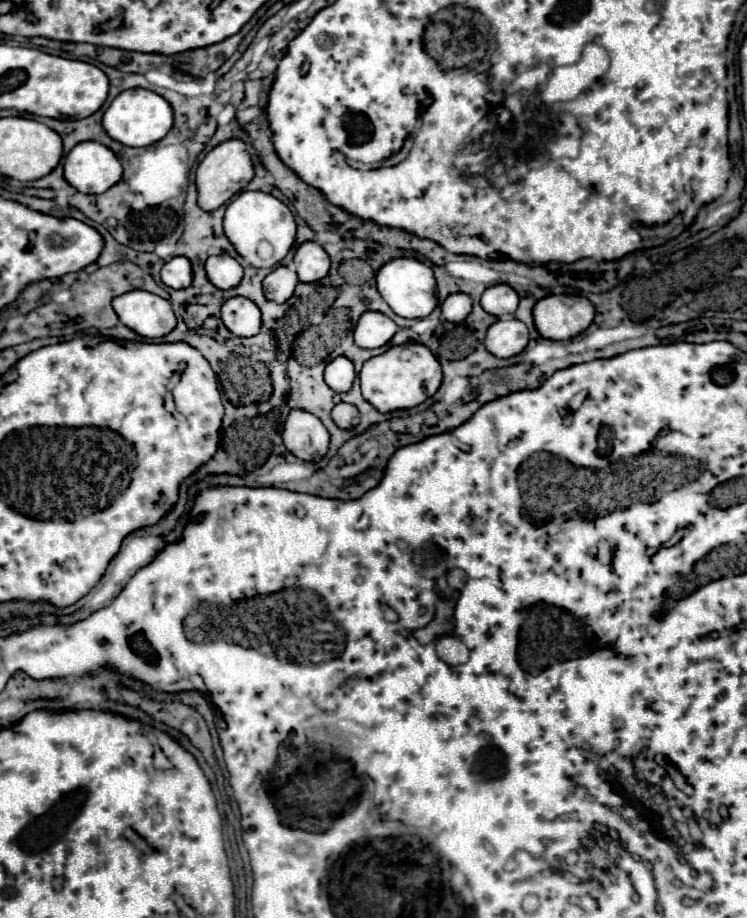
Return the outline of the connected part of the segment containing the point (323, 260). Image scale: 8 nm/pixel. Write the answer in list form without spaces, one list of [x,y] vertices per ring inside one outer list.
[[[307,240],[301,246],[297,246],[293,266],[295,266],[295,272],[301,282],[315,282],[315,280],[321,280],[323,276],[327,276],[329,256],[321,244]]]

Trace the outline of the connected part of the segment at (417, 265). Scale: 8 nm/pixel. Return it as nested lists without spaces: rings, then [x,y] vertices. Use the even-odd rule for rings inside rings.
[[[393,258],[387,264],[383,264],[377,272],[377,290],[379,294],[385,298],[385,302],[391,306],[391,310],[397,316],[403,318],[425,318],[433,312],[433,308],[437,306],[437,282],[435,282],[435,274],[433,268],[417,258]]]

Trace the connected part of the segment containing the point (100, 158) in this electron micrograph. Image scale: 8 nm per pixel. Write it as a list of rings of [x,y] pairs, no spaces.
[[[79,142],[65,158],[65,180],[83,194],[103,194],[121,180],[121,162],[99,142]]]

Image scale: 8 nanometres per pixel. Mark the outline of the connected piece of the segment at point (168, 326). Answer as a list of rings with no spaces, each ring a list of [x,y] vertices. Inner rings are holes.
[[[145,290],[121,294],[113,300],[113,310],[127,328],[143,338],[161,338],[177,324],[171,302],[157,294],[147,294]]]

